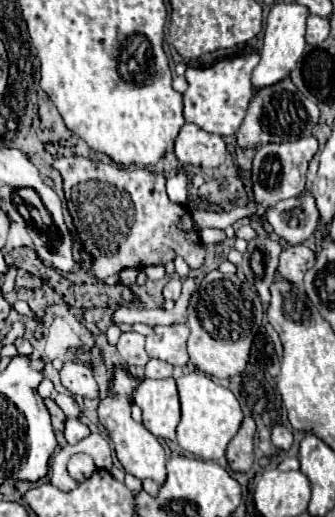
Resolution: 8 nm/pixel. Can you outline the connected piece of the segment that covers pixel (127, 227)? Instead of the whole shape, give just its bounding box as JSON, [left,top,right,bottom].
[52,157,206,279]

